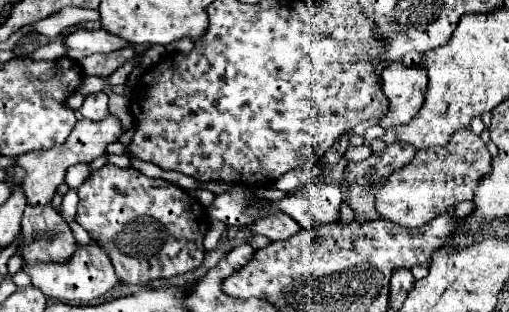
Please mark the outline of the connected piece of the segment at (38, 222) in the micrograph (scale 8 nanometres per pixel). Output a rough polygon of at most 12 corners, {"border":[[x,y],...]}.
{"border":[[50,205],[26,207],[24,261],[68,261],[70,225]]}

